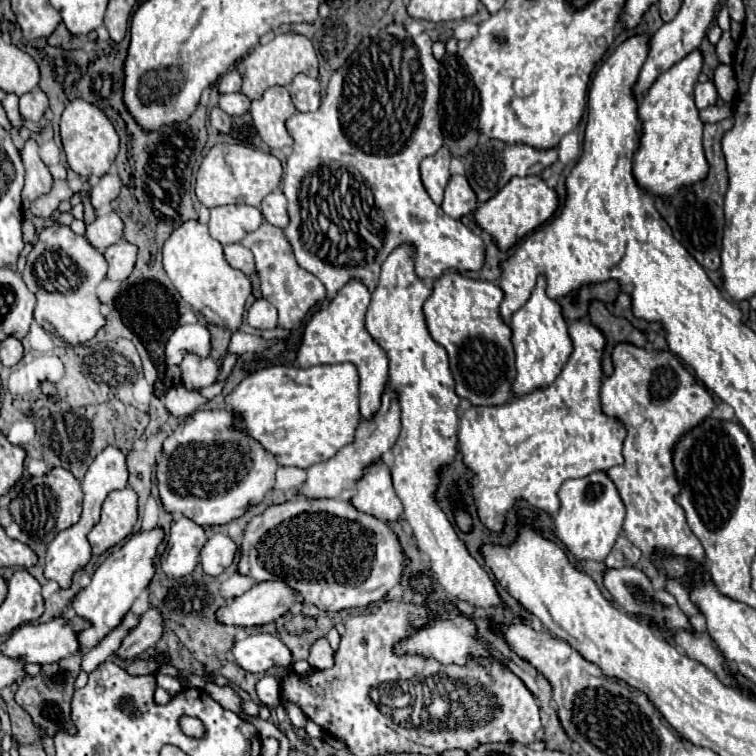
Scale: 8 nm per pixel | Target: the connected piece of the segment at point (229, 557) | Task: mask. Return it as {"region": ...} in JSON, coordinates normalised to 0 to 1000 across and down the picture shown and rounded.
{"region":[[[282,706],[266,728],[266,746],[276,762],[290,762],[311,738],[313,722],[298,706]]]}

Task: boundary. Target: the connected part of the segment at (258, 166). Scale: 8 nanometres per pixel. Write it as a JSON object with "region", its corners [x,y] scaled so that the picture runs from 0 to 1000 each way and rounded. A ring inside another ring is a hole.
{"region":[[[323,188],[284,190],[271,206],[261,228],[258,254],[266,270],[274,275],[298,270],[329,270],[345,272],[345,265],[369,249],[372,241],[372,214],[353,201],[345,201],[333,190]]]}

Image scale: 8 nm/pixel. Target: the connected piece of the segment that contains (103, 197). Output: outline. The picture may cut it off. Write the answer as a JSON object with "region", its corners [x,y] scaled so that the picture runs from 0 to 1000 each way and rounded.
{"region":[[[144,228],[131,235],[131,241],[120,251],[120,267],[126,275],[134,275],[136,270],[149,267],[160,254],[160,235],[155,228]]]}

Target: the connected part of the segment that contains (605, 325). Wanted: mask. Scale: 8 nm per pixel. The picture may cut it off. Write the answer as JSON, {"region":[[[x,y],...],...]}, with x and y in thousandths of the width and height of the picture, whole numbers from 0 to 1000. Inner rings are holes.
{"region":[[[782,399],[779,407],[779,418],[782,426],[800,442],[803,447],[803,458],[800,458],[800,468],[798,468],[798,492],[800,497],[808,497],[811,492],[811,479],[808,479],[808,463],[816,452],[832,452],[840,458],[853,458],[856,455],[856,442],[843,437],[829,421],[813,418],[798,399]]]}

